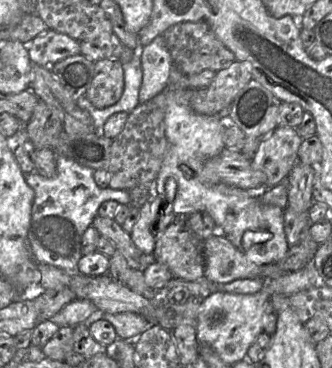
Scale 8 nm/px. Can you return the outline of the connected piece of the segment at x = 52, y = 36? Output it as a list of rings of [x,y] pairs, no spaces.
[[[50,29],[34,38],[27,48],[33,65],[45,67],[50,67],[67,57],[81,54],[79,41]]]

